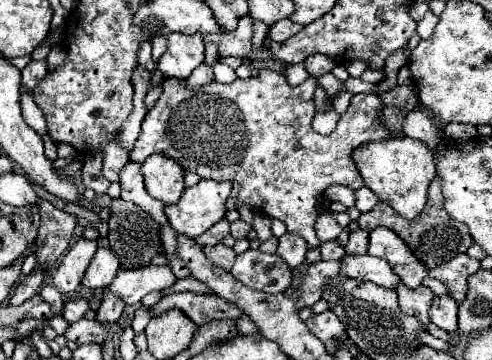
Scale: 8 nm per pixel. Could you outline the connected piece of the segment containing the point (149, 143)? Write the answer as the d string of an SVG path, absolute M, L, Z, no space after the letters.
M262 69L258 77L236 79L228 85L212 81L198 89L188 89L186 81L180 79L164 79L164 91L142 121L142 131L130 151L130 161L144 163L150 155L162 153L176 159L186 171L194 171L204 179L236 181L240 185L236 207L252 205L254 209L264 209L262 213L284 221L288 231L300 235L310 249L318 249L322 245L314 231L314 223L318 217L318 197L324 195L330 185L346 185L354 191L364 187L364 179L352 163L352 151L368 141L390 139L390 133L378 121L382 101L374 93L354 95L350 107L340 117L336 131L332 131L330 135L314 133L314 89L314 77L306 79L298 87L290 87L284 75L274 69Z

